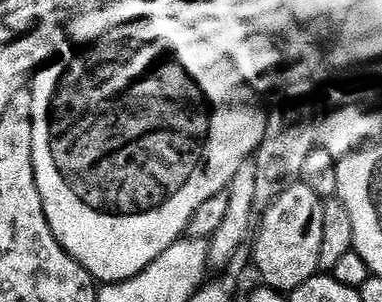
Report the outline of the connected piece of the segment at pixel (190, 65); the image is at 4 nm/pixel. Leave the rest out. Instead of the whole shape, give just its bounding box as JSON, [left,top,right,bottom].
[31,18,267,286]

